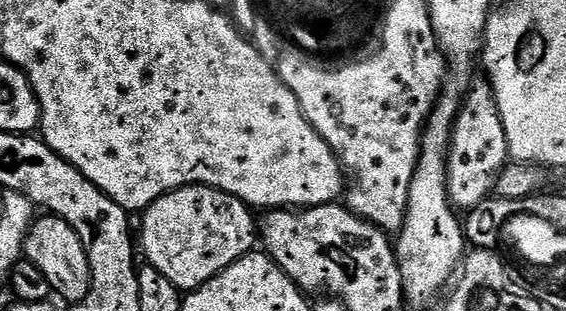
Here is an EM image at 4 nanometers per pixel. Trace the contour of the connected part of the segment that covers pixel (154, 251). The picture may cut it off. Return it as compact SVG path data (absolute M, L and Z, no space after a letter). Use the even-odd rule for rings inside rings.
M195 185L192 187L182 187L178 191L170 191L164 197L157 199L151 207L147 207L142 219L142 243L140 239L140 251L146 254L145 262L151 267L155 267L160 273L164 273L164 277L168 277L168 281L172 281L172 285L176 285L178 290L183 293L189 293L198 290L204 286L209 279L215 279L221 271L228 265L232 265L240 257L244 257L249 251L255 250L256 247L256 219L253 219L251 208L242 203L236 197L232 197L228 193L219 191L216 187L204 187Z

